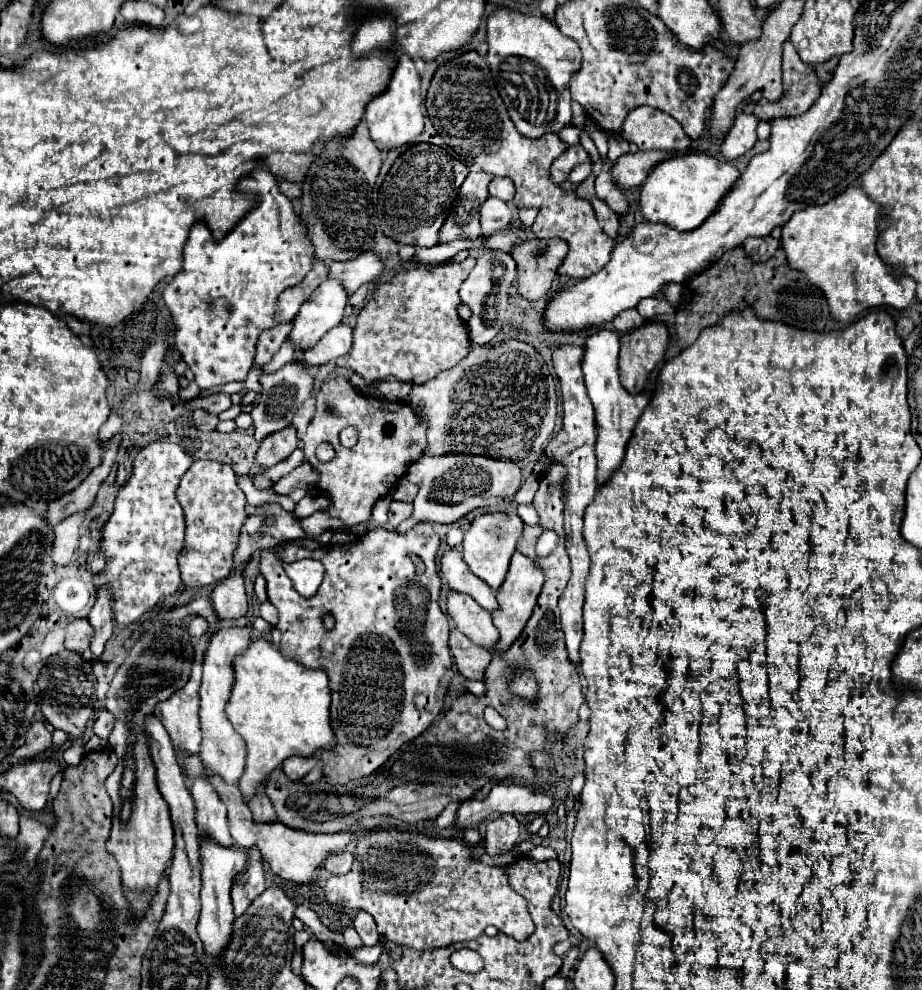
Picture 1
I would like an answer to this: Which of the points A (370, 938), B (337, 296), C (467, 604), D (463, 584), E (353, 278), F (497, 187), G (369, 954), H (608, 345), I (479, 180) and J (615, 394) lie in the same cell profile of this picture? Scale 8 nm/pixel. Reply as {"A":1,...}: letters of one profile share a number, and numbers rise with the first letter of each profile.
{"A":1,"B":2,"C":3,"D":4,"E":5,"F":6,"G":7,"H":8,"I":9,"J":8}

